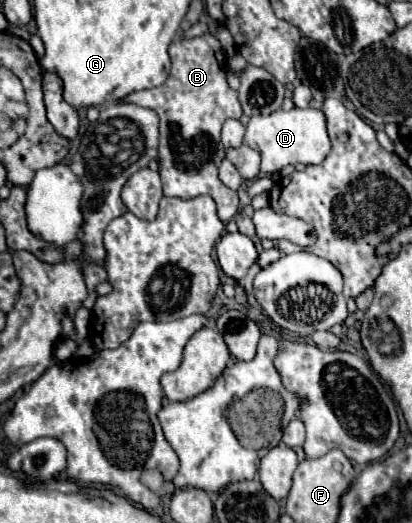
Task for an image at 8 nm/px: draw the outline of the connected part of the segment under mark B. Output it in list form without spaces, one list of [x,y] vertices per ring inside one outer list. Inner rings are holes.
[[[211,33],[193,39],[179,35],[169,45],[169,57],[173,67],[161,87],[137,91],[127,95],[123,101],[153,109],[161,119],[159,175],[163,181],[163,193],[181,199],[209,195],[217,205],[219,219],[229,221],[239,211],[239,197],[217,177],[217,167],[225,157],[221,127],[225,119],[241,117],[243,111],[237,91],[229,89],[227,85],[227,61],[221,43]]]

